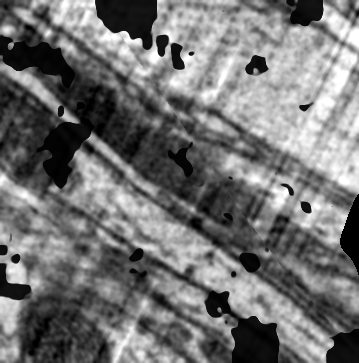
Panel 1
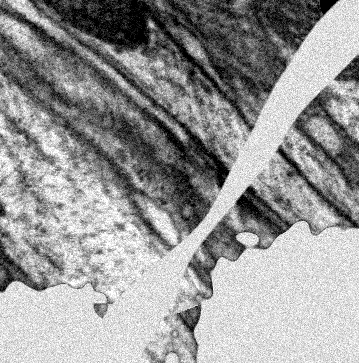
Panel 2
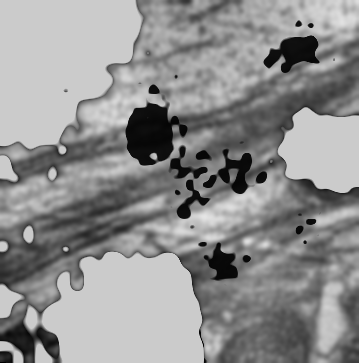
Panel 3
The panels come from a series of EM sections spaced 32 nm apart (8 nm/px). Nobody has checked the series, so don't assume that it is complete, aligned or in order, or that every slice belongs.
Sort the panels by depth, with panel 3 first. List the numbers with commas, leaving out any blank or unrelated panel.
3, 1, 2

